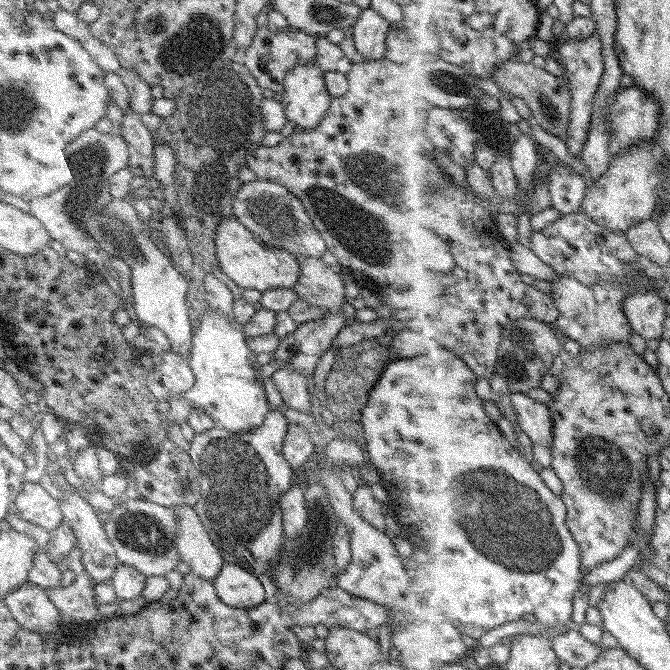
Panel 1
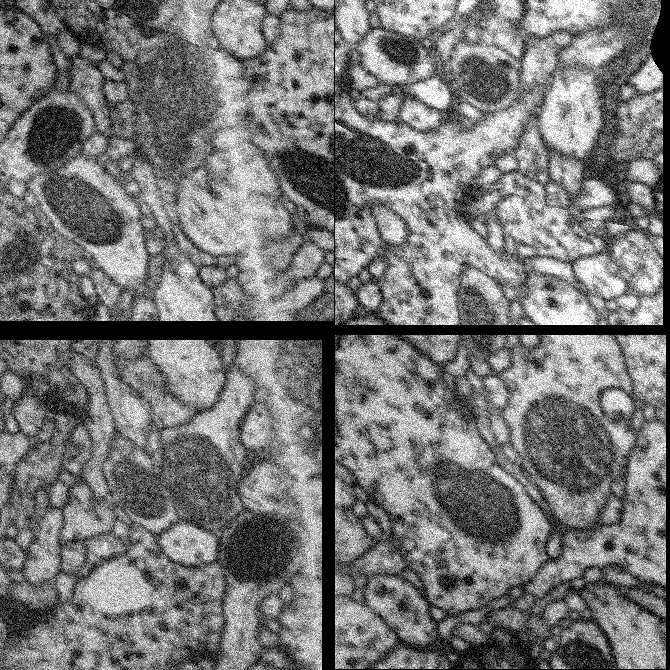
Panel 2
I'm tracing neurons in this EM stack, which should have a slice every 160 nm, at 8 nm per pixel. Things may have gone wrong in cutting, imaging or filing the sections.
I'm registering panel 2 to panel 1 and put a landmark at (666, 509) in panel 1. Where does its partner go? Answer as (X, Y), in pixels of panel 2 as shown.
(638, 483)

